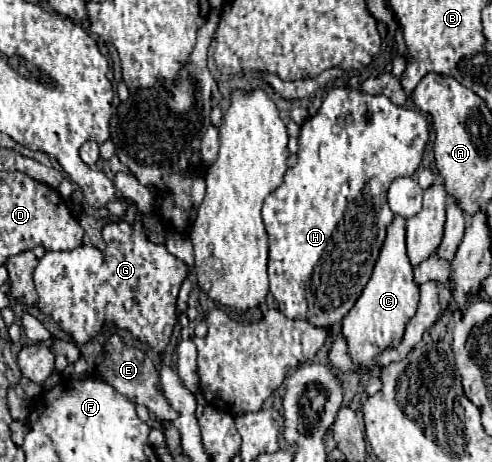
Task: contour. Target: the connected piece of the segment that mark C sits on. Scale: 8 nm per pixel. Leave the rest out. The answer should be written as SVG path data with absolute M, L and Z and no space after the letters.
M395 215L391 225L387 227L387 237L383 241L379 259L373 267L373 275L365 285L361 297L357 299L353 309L343 317L341 323L353 363L369 371L373 367L375 357L381 351L397 347L409 319L417 311L417 305L419 305L419 285L413 281L413 267L409 263L405 249L405 219Z

